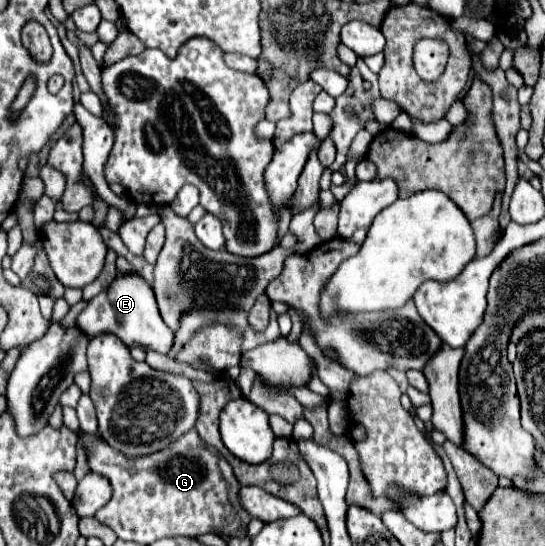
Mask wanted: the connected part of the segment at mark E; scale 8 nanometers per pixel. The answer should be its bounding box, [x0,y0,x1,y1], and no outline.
[76,275,174,355]

